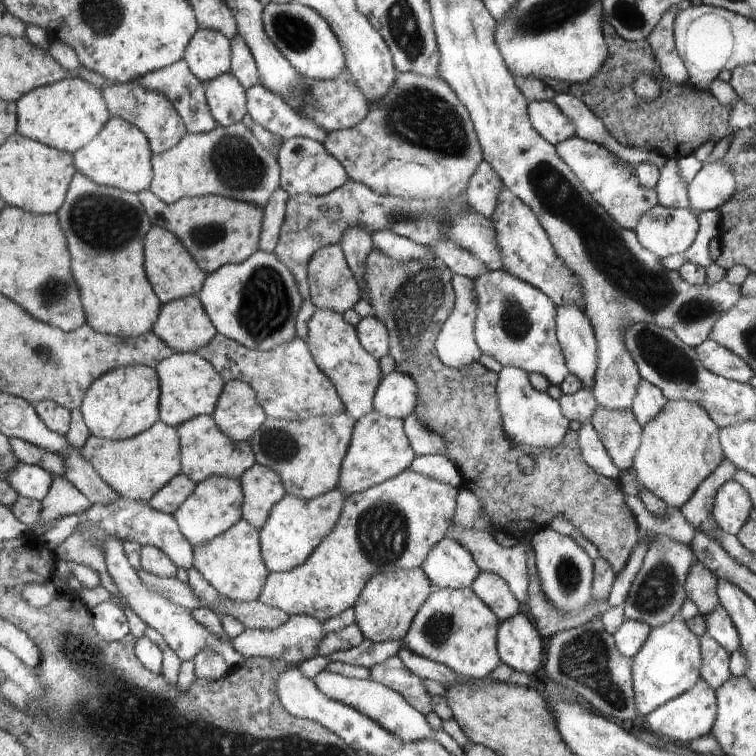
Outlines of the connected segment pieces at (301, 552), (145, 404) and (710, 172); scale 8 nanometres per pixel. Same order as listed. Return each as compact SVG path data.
M338 488L311 500L286 494L285 498L273 507L268 521L260 530L264 561L270 572L289 572L304 565L321 542L335 529L344 512L344 502L348 501L348 496Z
M129 365L98 378L89 387L80 409L92 435L120 441L144 433L160 420L160 400L160 378L156 369Z
M723 159L705 161L686 189L693 212L717 210L735 190L732 170Z

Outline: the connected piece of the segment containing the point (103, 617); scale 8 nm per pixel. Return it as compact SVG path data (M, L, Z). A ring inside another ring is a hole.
M113 601L98 604L90 611L95 618L94 625L97 632L107 642L112 643L123 640L131 632L127 614Z

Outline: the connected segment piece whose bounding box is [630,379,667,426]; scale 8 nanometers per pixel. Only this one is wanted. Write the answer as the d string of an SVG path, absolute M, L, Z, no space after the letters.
M641 379L638 382L630 411L633 413L635 420L643 426L660 411L665 401L667 401L666 398L656 386Z

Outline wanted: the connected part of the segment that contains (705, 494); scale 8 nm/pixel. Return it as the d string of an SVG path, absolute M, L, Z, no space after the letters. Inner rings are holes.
M724 458L721 464L699 483L691 498L679 508L681 516L695 531L699 530L699 532L705 533L713 540L716 539L714 530L717 529L712 515L714 494L724 482L733 478L737 469L730 460Z

